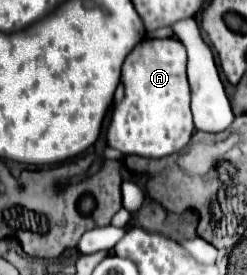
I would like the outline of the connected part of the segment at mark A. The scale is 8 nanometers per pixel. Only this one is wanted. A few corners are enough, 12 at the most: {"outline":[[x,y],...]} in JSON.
{"outline":[[145,38],[123,62],[107,144],[163,158],[193,134],[187,54]]}

